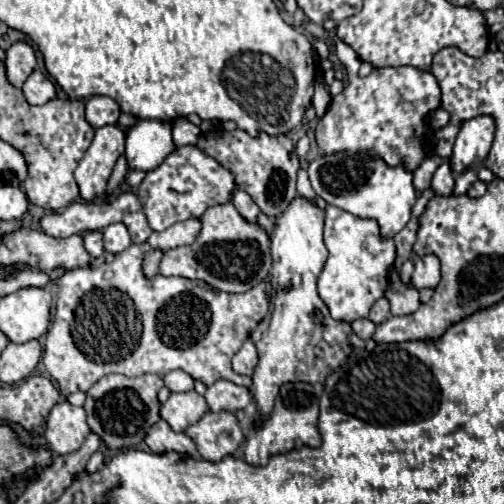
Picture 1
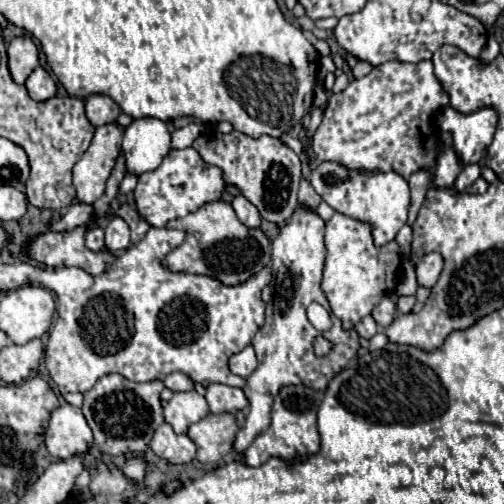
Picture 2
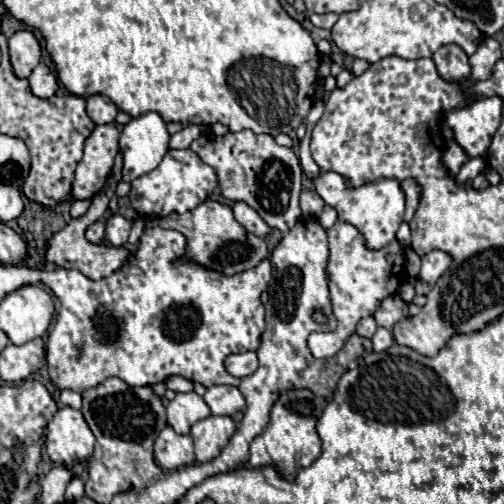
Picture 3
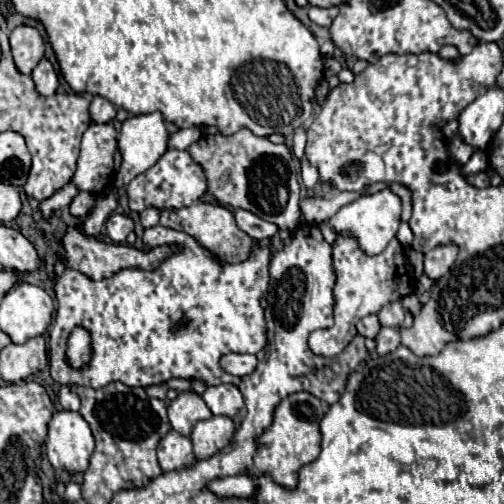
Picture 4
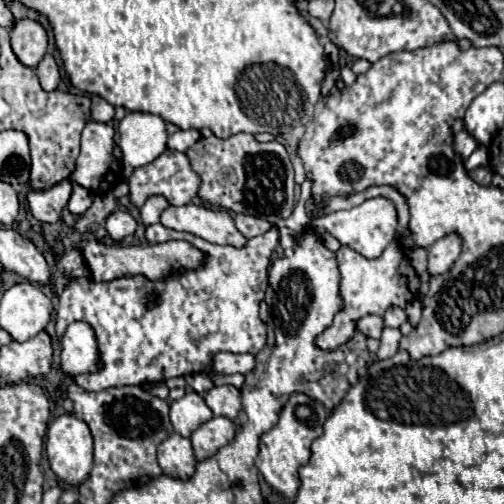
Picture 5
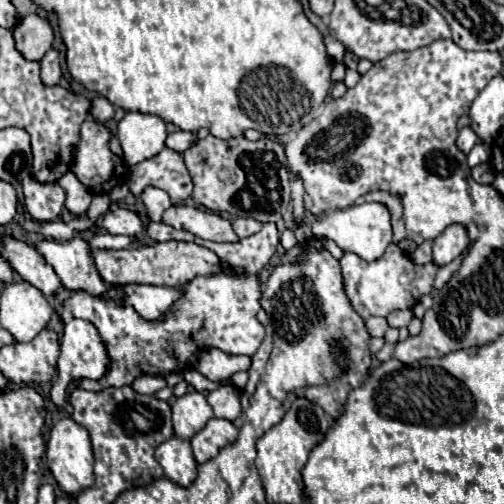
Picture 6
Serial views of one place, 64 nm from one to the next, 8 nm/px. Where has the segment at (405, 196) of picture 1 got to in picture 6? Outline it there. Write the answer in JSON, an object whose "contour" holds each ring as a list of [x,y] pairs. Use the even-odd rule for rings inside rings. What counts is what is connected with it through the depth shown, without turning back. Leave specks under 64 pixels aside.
{"contour":[[[366,202],[360,206],[352,206],[348,210],[330,212],[324,218],[320,218],[318,222],[314,222],[312,232],[314,232],[314,236],[328,238],[328,240],[336,242],[344,252],[358,254],[366,262],[378,260],[384,254],[386,246],[392,242],[390,212],[386,210],[386,206],[382,206],[378,202]]]}

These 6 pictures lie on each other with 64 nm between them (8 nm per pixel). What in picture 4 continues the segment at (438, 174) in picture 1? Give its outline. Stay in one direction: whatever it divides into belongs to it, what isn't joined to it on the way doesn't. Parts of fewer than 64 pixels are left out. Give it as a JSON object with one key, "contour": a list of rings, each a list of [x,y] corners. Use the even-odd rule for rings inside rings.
{"contour":[[[456,134],[456,136],[452,136],[452,140],[450,140],[450,154],[452,154],[452,158],[462,166],[462,164],[466,164],[468,162],[468,158],[472,156],[472,152],[474,152],[474,148],[470,146],[470,144],[464,144],[464,140],[460,140],[460,136]]]}

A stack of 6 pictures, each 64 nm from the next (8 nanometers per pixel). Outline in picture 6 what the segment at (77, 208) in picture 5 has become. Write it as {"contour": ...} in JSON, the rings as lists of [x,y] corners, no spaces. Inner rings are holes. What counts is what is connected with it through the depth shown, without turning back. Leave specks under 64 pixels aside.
{"contour":[[[66,172],[58,184],[64,188],[66,192],[66,208],[72,214],[84,214],[90,206],[93,194],[89,188],[84,188],[84,184],[80,184],[80,180],[76,180],[74,172]]]}

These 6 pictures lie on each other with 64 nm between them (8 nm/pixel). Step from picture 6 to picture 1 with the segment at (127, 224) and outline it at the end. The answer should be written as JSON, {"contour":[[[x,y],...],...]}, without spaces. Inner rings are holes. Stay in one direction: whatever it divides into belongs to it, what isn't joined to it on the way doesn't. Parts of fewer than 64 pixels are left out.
{"contour":[[[120,222],[110,224],[108,228],[104,228],[104,250],[110,254],[120,254],[122,250],[126,250],[130,246],[130,234],[128,228]]]}

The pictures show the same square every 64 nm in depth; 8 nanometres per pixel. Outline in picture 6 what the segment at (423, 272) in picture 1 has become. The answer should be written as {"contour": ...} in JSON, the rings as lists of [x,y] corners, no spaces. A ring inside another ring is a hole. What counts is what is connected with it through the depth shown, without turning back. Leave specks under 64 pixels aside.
{"contour":[[[450,224],[436,240],[434,240],[434,264],[444,266],[452,262],[468,244],[468,230],[462,224]]]}

